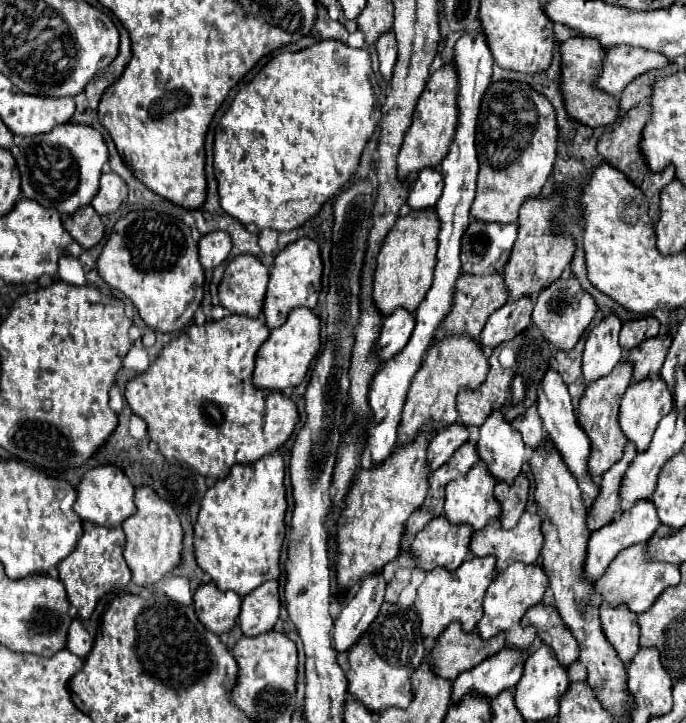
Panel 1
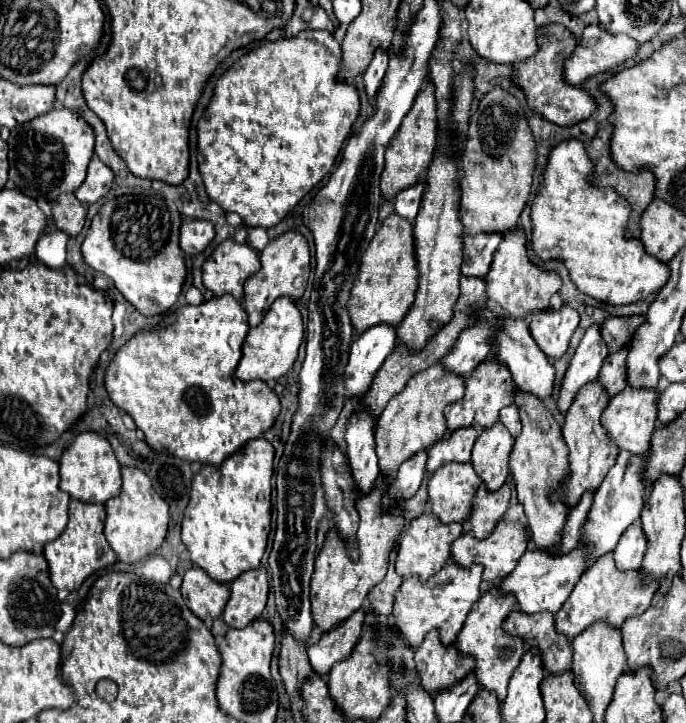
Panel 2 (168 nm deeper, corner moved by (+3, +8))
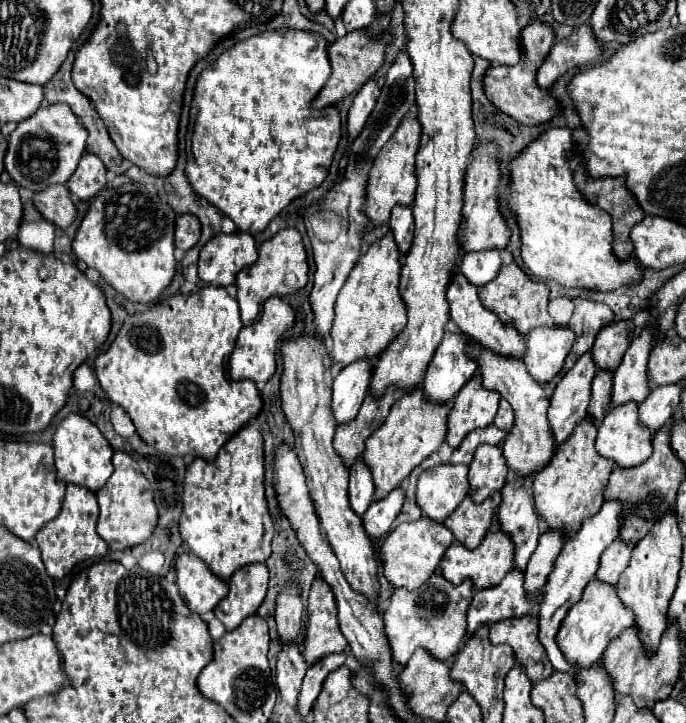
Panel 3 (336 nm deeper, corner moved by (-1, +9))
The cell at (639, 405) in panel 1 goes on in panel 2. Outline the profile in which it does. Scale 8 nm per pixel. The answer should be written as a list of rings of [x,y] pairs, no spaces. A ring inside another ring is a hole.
[[[626,387],[622,393],[610,397],[610,401],[602,413],[602,427],[606,429],[608,439],[620,451],[644,455],[650,449],[650,437],[656,429],[656,399],[658,399],[656,391],[634,389],[634,387]]]

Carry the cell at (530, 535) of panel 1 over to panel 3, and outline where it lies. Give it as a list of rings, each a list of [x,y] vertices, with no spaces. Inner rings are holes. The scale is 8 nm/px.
[[[498,530],[498,532],[488,532],[486,538],[482,540],[482,544],[474,550],[468,550],[464,544],[454,542],[440,564],[440,572],[442,576],[446,576],[446,580],[450,580],[452,584],[460,584],[466,578],[474,580],[474,588],[482,590],[482,588],[490,588],[494,584],[498,584],[510,570],[514,568],[514,542],[512,538]]]

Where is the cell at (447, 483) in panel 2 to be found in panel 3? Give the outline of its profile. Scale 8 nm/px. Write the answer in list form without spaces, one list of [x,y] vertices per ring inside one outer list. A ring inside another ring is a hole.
[[[440,464],[420,474],[416,500],[426,516],[436,522],[444,522],[468,492],[468,466]]]

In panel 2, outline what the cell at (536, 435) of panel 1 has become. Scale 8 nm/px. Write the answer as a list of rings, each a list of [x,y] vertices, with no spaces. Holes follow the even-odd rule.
[[[508,405],[500,411],[500,423],[506,425],[506,429],[510,431],[512,437],[518,437],[522,425],[520,425],[520,415],[518,415],[518,407],[516,405]]]

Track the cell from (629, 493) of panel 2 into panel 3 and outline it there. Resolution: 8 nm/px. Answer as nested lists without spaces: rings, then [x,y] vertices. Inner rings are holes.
[[[620,500],[604,502],[600,512],[596,516],[592,516],[590,520],[584,520],[580,530],[566,540],[566,544],[564,544],[564,548],[562,548],[558,560],[556,560],[556,566],[548,576],[548,582],[544,586],[544,604],[542,604],[540,612],[538,612],[540,640],[542,640],[542,646],[546,648],[546,654],[548,654],[550,662],[552,662],[552,666],[556,670],[560,670],[560,672],[572,672],[572,666],[562,656],[562,652],[560,652],[560,648],[556,644],[556,634],[558,634],[558,628],[560,628],[560,620],[580,600],[584,586],[596,576],[600,556],[618,538],[620,526],[622,526],[622,502]]]

